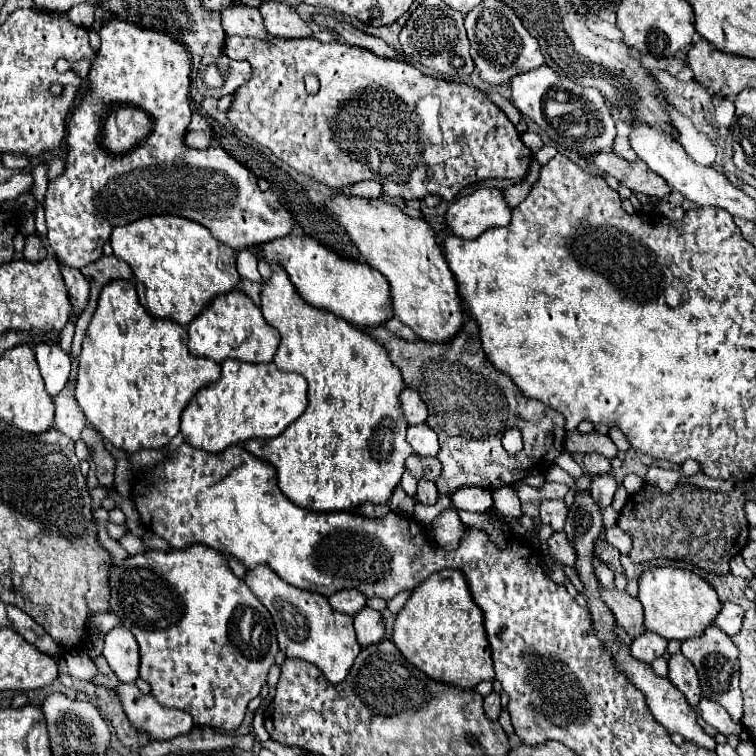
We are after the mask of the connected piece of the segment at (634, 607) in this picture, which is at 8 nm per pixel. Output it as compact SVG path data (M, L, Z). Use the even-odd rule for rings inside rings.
M603 588L603 598L611 606L611 610L615 612L617 624L621 624L621 628L629 634L631 640L635 640L639 634L645 632L643 606L637 598L631 598L629 594L619 592L617 588L615 590Z

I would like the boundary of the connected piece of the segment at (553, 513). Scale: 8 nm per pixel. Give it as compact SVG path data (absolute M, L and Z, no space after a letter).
M561 500L541 502L539 512L541 512L541 524L551 526L555 532L563 532L563 524L565 524L565 518L567 518L565 502L561 502Z

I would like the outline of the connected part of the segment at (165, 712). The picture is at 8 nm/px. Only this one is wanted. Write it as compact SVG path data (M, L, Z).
M119 684L117 692L135 732L147 736L151 742L171 740L193 730L189 714L161 706L151 694L141 694L135 684Z

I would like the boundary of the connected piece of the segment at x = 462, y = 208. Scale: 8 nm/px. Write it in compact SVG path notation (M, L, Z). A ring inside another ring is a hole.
M479 188L473 194L461 196L447 210L447 224L459 238L477 238L493 226L509 226L511 206L497 188Z

